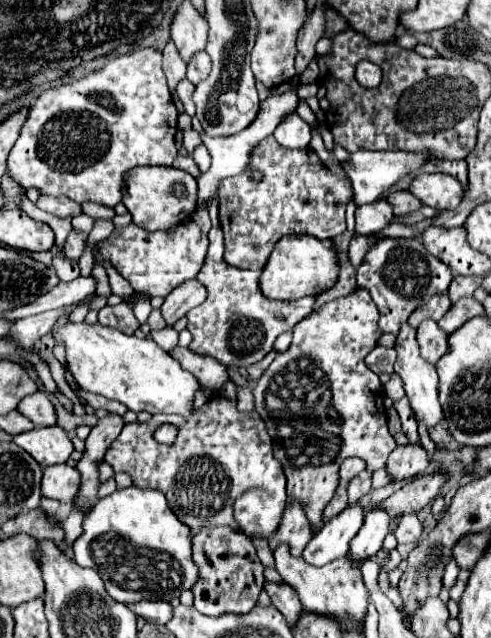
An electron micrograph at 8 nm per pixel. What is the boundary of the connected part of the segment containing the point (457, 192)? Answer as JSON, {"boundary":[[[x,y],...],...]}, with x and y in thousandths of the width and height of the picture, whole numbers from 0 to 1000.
{"boundary":[[[862,271],[845,277],[833,290],[833,299],[862,318],[890,331],[927,328],[943,309],[939,287],[906,271]]]}

